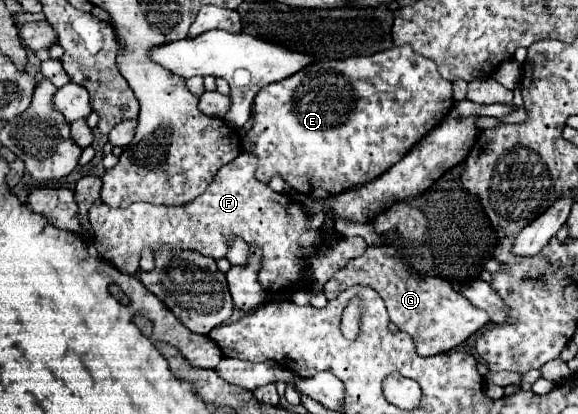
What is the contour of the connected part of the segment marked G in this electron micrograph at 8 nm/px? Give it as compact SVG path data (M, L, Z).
M379 245L367 247L367 251L351 259L347 267L337 271L323 287L325 297L331 301L341 291L353 285L367 285L383 297L391 323L397 325L399 331L405 331L413 337L415 351L421 357L431 357L435 353L447 353L453 347L461 345L469 335L489 323L489 315L473 307L461 293L457 293L449 281L441 277L419 275L409 269L409 265L401 259L399 245Z

